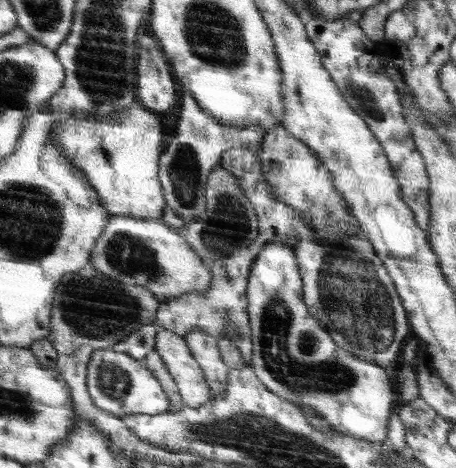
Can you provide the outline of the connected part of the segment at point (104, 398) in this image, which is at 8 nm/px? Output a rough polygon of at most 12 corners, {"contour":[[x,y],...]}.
{"contour":[[92,353],[88,393],[117,417],[172,412],[144,361]]}

